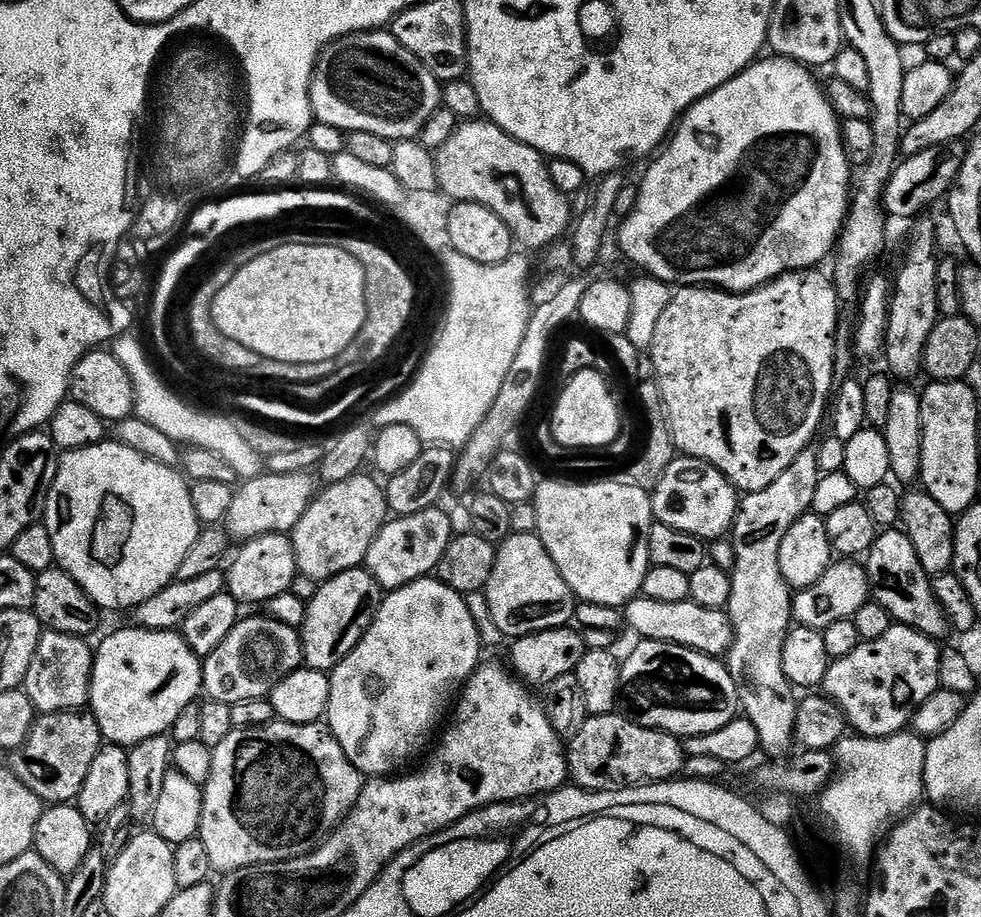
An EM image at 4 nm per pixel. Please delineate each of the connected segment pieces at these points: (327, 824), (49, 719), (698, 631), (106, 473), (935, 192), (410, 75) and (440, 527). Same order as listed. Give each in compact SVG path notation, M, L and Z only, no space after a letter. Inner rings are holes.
M273 722L265 727L257 727L249 736L252 737L249 740L242 741L237 748L232 745L232 742L225 742L214 749L212 773L202 788L204 809L200 819L198 839L202 845L207 863L215 871L217 868L220 874L236 872L239 868L249 868L255 864L281 864L284 860L295 860L297 856L306 856L309 852L316 851L360 801L362 774L348 761L344 753L344 745L334 739L327 727L321 726L319 723L285 724L283 722Z
M73 710L37 715L22 749L24 760L18 761L14 768L15 775L23 780L30 791L37 794L69 792L72 798L79 797L90 774L90 766L94 766L94 758L102 747L100 727L95 715L84 714L83 711Z
M637 598L628 601L623 614L627 627L632 627L637 637L646 640L693 648L695 652L717 658L723 657L732 645L732 622L727 611L698 606L691 598L682 602L654 602Z
M119 442L63 453L57 483L64 490L64 518L53 541L56 564L80 583L97 608L135 610L173 583L202 531L189 481L178 472Z
M955 142L945 144L943 147L930 148L924 153L901 159L884 192L883 204L887 215L911 221L913 218L927 213L929 211L927 208L931 204L936 204L939 200L941 203L956 185L956 179L960 176L964 165L965 155L965 145Z
M390 30L356 32L336 41L320 53L316 70L312 73L312 87L308 89L312 115L319 123L339 128L344 134L365 132L391 142L417 139L437 111L442 108L442 84Z
M440 506L410 516L397 515L389 519L374 538L368 551L366 568L384 590L404 588L415 580L431 577L439 569L453 537L452 520Z

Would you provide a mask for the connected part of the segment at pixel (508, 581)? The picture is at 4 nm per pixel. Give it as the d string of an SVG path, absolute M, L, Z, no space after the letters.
M531 531L518 532L505 537L496 549L496 565L486 587L493 626L511 638L569 627L578 607L576 596L562 578L539 535Z

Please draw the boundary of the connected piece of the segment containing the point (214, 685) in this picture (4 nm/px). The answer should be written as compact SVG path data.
M245 615L237 620L234 630L223 643L203 657L203 691L209 701L233 706L252 700L264 700L271 697L278 682L285 680L291 672L297 672L304 664L301 633L271 615L263 615Z

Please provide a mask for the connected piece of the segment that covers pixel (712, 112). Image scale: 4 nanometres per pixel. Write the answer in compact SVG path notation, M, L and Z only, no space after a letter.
M771 59L753 63L730 82L693 104L679 121L670 143L651 161L653 164L640 184L640 197L620 228L620 248L625 258L637 264L651 279L669 286L711 286L716 290L739 294L758 289L788 272L815 269L828 255L833 255L849 213L854 169L852 164L848 165L850 152L845 145L842 120L836 117L827 94L820 89L819 82L812 77L815 75L805 65L797 60Z

